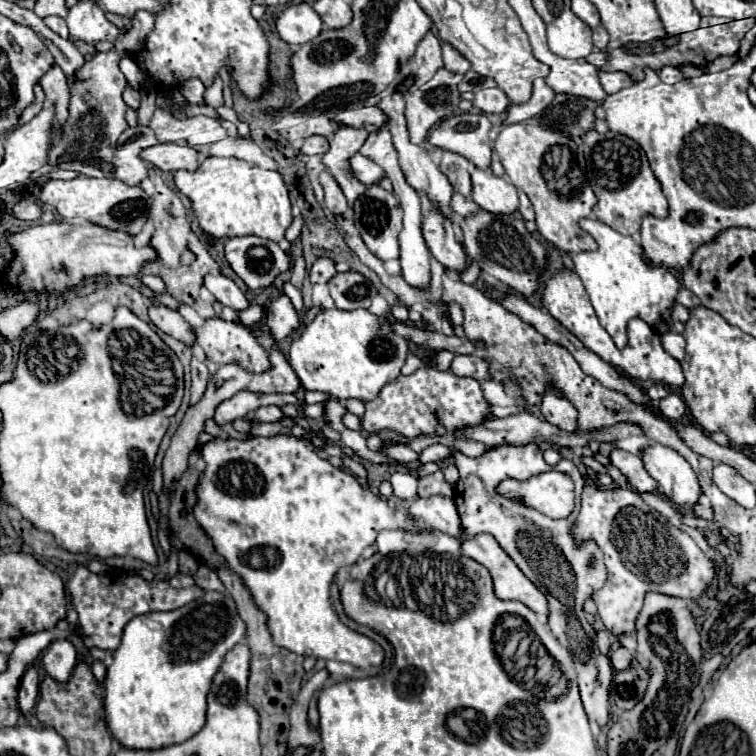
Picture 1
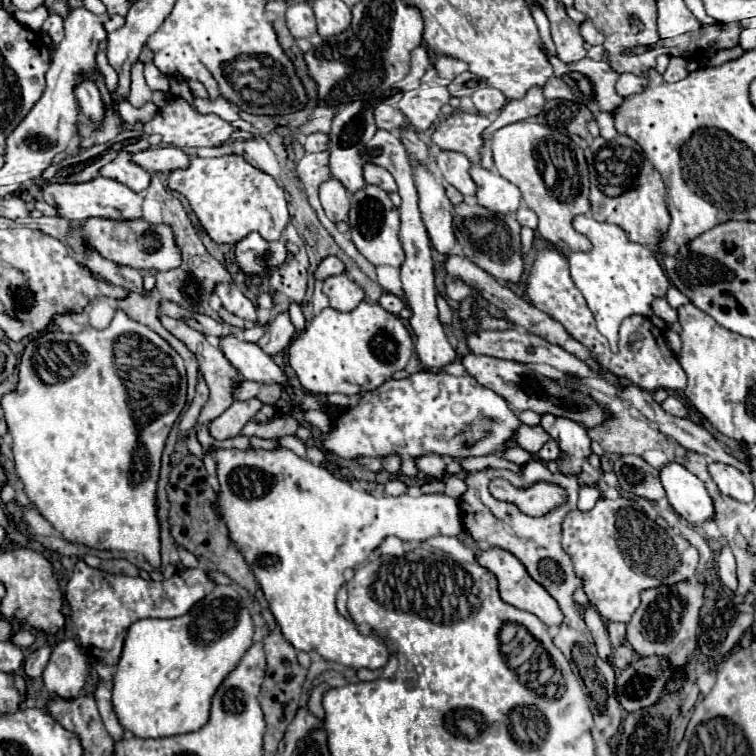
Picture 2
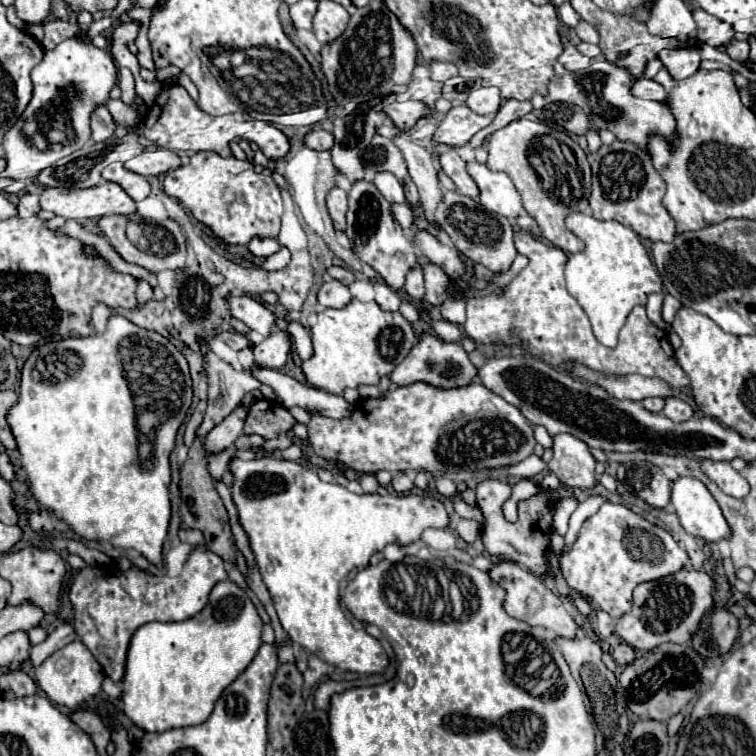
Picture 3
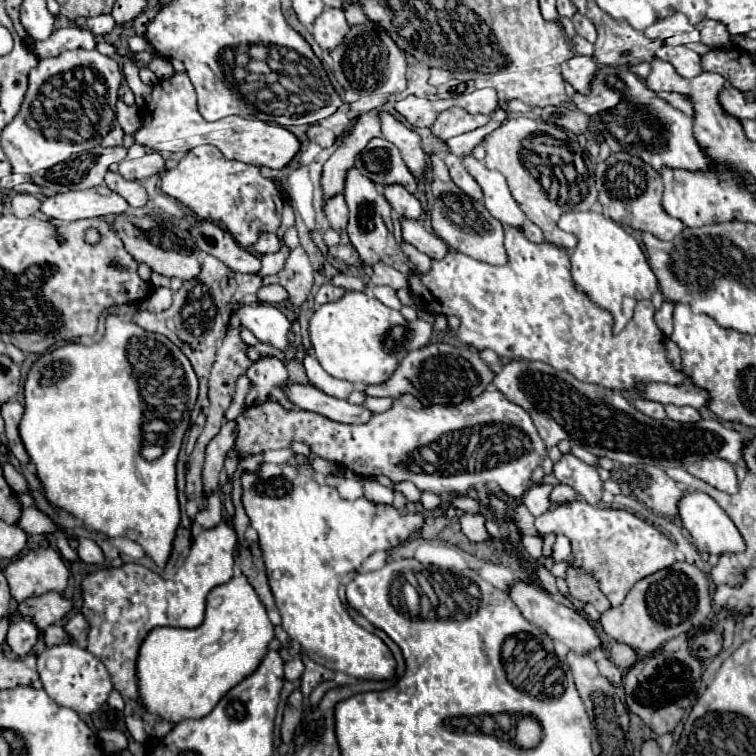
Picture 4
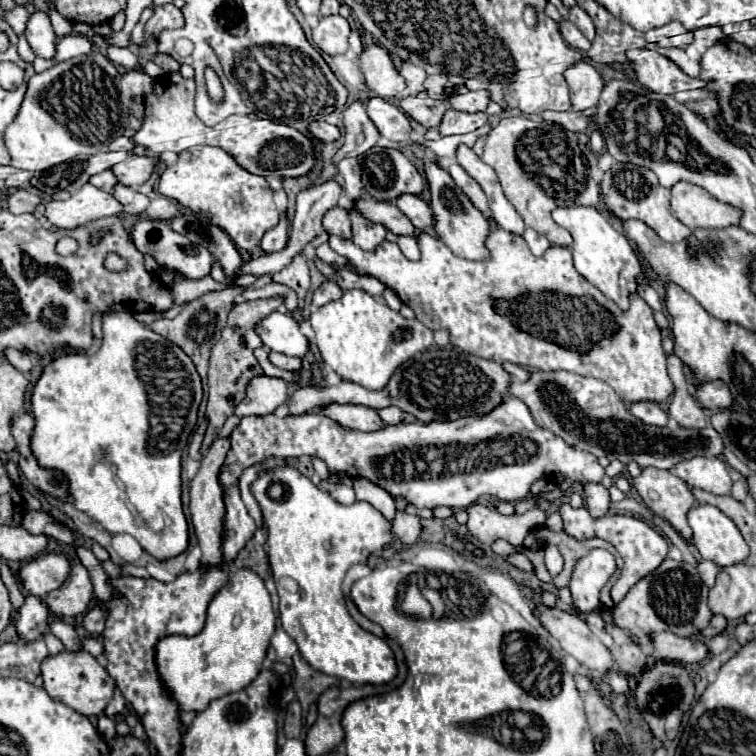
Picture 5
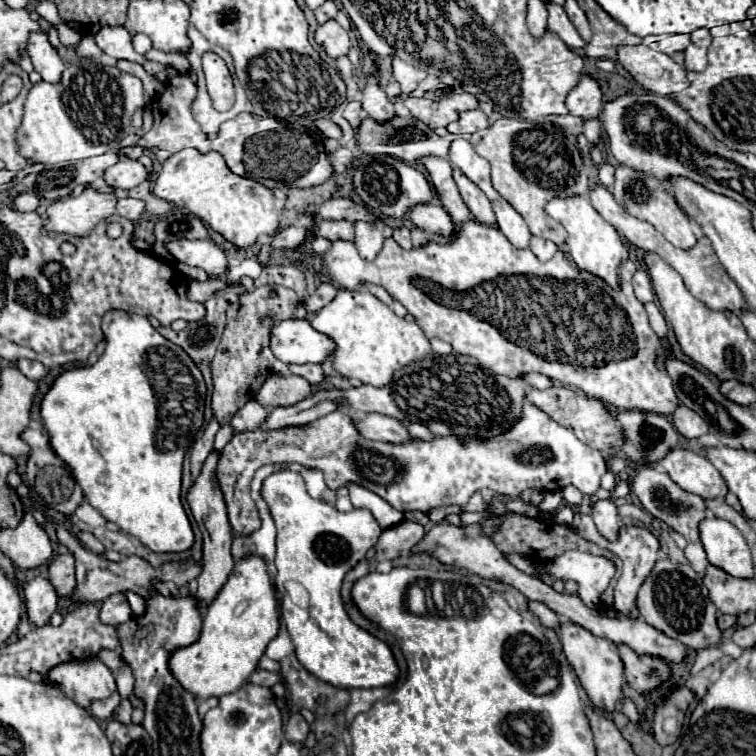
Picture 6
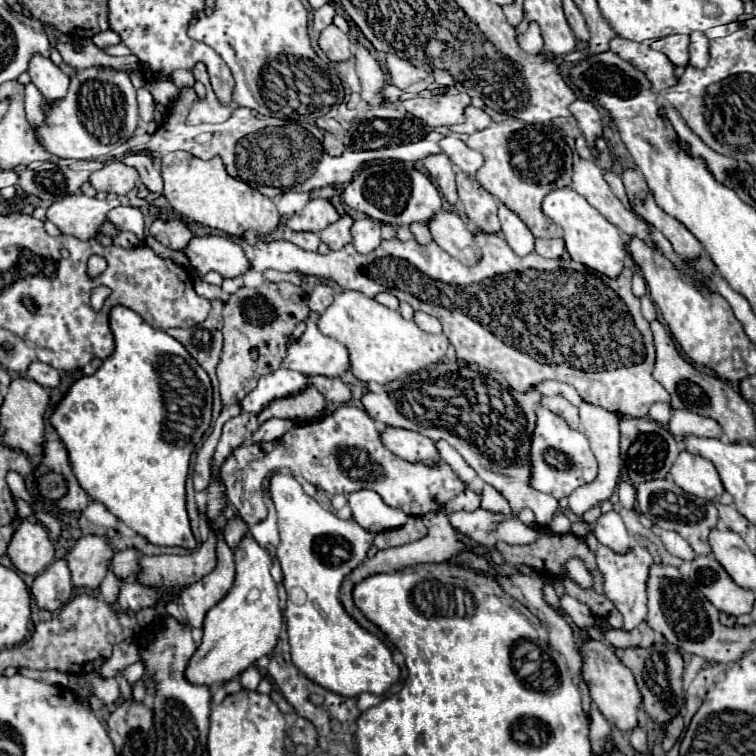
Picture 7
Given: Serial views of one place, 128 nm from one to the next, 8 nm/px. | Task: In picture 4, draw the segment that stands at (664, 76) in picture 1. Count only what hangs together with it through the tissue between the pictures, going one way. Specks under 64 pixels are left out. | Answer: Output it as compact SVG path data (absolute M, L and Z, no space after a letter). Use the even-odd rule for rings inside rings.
M660 46L656 50L656 56L660 60L670 62L676 68L676 72L684 78L694 78L702 72L700 54L696 54L688 46Z

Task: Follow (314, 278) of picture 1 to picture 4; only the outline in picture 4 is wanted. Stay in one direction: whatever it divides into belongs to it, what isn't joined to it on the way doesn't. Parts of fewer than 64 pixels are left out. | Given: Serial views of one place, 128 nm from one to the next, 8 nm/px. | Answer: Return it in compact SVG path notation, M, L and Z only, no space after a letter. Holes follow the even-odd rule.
M344 272L336 274L336 276L332 278L332 282L334 282L336 286L344 288L344 290L364 290L364 288L366 288L366 284L364 284L362 278L352 276L352 274L344 274Z

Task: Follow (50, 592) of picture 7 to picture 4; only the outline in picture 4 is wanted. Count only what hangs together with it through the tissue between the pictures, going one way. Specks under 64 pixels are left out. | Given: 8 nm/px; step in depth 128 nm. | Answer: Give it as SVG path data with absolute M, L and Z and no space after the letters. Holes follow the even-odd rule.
M20 618L10 624L6 642L8 642L10 650L16 652L16 656L26 656L32 650L32 646L38 642L38 636L40 636L40 630L34 624L34 620Z

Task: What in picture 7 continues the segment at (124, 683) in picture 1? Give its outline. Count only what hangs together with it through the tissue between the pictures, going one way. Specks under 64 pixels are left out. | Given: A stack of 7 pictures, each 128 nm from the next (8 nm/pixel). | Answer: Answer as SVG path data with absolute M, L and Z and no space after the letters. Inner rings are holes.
M244 536L234 552L236 580L230 592L206 614L204 638L188 664L188 680L194 684L230 682L244 668L252 666L262 656L270 656L278 630L282 630L282 612L278 612L278 588L270 576L272 560L252 536Z

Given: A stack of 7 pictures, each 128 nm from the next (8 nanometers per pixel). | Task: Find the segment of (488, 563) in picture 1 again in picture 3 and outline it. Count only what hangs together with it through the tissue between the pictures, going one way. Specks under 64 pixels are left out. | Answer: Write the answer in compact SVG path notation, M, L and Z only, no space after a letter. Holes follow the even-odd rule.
M500 562L490 570L492 580L496 580L504 590L506 590L506 600L504 600L504 608L510 616L516 616L518 620L528 622L530 626L542 626L552 630L556 636L562 636L566 640L576 640L582 636L580 626L572 620L572 616L566 612L562 600L544 586L544 582L528 572L528 568L520 566L520 564L512 564L512 562Z

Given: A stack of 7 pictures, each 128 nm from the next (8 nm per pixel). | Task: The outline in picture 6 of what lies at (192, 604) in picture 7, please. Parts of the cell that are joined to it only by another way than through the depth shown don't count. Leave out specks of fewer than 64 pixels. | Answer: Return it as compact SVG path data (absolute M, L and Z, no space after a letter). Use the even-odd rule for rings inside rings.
M210 454L202 474L198 476L198 480L194 482L194 486L188 492L188 504L190 504L190 512L198 524L198 528L202 530L204 536L204 558L202 558L202 574L198 576L198 590L194 594L194 598L198 600L198 608L206 608L212 604L212 600L216 598L216 594L220 592L220 588L226 584L232 568L234 568L234 558L230 554L230 544L232 544L232 528L228 522L228 512L226 512L226 504L224 504L224 496L220 492L218 480L216 480L216 464L218 464L218 454Z

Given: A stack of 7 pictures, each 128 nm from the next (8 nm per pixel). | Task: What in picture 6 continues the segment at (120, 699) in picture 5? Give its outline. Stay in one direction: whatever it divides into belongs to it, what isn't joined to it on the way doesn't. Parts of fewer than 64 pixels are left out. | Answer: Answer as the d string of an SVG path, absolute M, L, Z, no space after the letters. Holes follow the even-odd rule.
M114 692L114 694L112 694L110 698L106 698L106 700L96 700L96 702L92 702L88 710L90 710L96 718L112 718L114 712L116 712L116 708L118 708L118 704L120 704L120 696L118 696L118 692Z

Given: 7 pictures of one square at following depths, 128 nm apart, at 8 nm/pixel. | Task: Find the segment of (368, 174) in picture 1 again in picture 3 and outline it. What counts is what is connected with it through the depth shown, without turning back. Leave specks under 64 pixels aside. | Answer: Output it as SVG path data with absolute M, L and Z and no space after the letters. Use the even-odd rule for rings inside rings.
M378 172L374 178L374 184L390 204L406 204L404 188L390 172Z

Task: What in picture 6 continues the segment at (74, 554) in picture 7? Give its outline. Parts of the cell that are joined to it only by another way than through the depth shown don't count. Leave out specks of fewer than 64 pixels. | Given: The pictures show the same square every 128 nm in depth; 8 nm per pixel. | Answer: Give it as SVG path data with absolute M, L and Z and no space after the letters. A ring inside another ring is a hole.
M70 552L60 554L56 560L52 560L48 568L48 578L52 584L56 584L56 592L60 596L68 596L76 588L76 568L74 568L74 556Z

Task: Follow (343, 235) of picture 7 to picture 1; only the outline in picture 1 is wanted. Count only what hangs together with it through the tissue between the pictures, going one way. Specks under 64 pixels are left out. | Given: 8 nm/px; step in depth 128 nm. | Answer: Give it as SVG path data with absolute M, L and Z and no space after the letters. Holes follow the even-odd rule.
M324 170L324 172L320 174L320 184L322 184L322 188L324 188L324 204L326 204L326 208L328 208L334 216L342 216L342 214L346 212L348 204L346 204L346 196L344 196L342 188L338 186L338 182L332 178L330 172Z

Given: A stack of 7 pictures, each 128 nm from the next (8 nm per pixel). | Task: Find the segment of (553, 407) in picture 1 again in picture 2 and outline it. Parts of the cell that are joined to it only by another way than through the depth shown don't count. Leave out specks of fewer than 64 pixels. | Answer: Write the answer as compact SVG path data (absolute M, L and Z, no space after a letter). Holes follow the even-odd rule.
M542 416L540 426L550 434L562 452L558 458L558 470L562 474L578 476L592 454L588 432L580 428L580 424L572 424L572 420L556 420L556 416Z

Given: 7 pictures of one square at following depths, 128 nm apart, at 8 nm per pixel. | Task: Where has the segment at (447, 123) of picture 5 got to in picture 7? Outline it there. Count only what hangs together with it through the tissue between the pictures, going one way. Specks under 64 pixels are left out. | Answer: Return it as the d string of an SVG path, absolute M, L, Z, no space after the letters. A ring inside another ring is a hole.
M468 106L468 108L466 108L466 120L464 120L462 124L450 126L450 130L456 132L456 134L472 134L472 132L478 132L478 130L488 128L490 122L492 122L490 116L488 116L482 108Z

